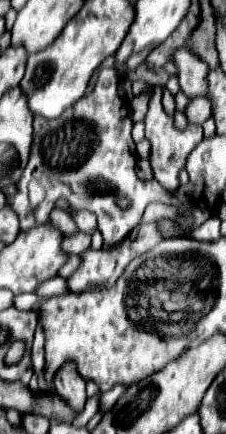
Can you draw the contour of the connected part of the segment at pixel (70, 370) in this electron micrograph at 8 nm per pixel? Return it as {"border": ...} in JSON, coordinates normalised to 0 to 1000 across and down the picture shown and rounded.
{"border":[[[288,834],[235,866],[235,885],[243,899],[305,926],[305,935],[323,935],[332,945],[367,945],[367,931],[385,922],[376,908],[376,876],[358,876],[358,866],[341,866],[341,848],[314,834]]]}

